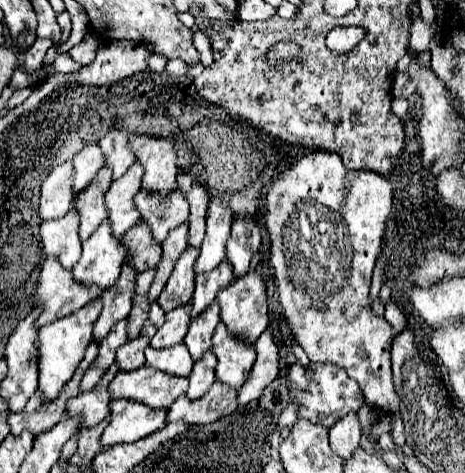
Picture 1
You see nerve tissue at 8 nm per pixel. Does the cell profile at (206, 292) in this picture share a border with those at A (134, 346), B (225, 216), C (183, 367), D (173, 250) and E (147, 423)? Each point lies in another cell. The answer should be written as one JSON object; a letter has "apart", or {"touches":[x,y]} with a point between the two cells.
{"A":"apart","B":{"touches":[210,270]},"C":"apart","D":"apart","E":"apart"}

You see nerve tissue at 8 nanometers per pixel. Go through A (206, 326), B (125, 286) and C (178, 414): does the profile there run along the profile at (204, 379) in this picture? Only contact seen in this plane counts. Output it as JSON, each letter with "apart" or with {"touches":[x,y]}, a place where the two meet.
{"A":{"touches":[203,354]},"B":"apart","C":{"touches":[200,396]}}

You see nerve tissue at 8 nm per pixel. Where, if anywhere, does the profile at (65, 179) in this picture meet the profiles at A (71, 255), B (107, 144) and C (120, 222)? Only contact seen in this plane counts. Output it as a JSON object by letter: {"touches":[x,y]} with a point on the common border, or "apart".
{"A":{"touches":[55,218]},"B":"apart","C":"apart"}

